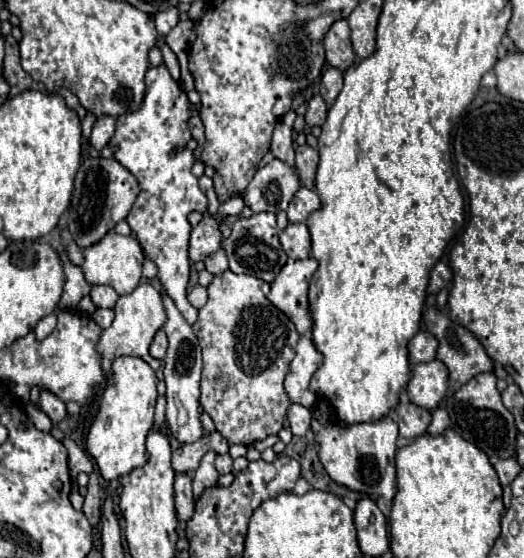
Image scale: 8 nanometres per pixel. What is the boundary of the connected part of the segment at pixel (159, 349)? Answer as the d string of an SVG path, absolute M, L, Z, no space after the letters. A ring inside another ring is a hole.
M159 331L159 333L155 335L153 343L151 343L151 355L153 355L155 359L163 359L165 351L167 351L167 337L165 337L163 331Z

